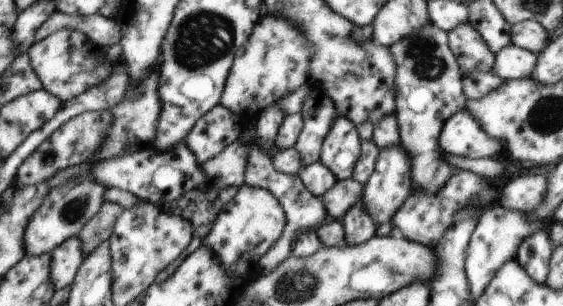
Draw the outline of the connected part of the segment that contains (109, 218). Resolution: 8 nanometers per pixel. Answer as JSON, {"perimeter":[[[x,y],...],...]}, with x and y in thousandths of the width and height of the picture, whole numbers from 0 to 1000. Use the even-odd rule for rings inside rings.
{"perimeter":[[[185,657],[178,686],[149,735],[139,778],[147,804],[147,833],[155,840],[179,791],[201,768],[202,729],[224,686],[211,667]]]}

